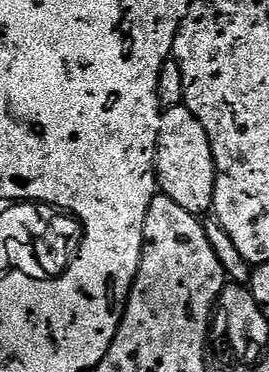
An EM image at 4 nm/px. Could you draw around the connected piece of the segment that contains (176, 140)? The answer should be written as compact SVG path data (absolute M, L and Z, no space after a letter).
M185 104L165 110L158 128L158 154L154 156L154 168L161 196L172 199L195 215L209 214L214 207L216 175L212 147L208 143L208 131L200 127L200 119L192 115Z

